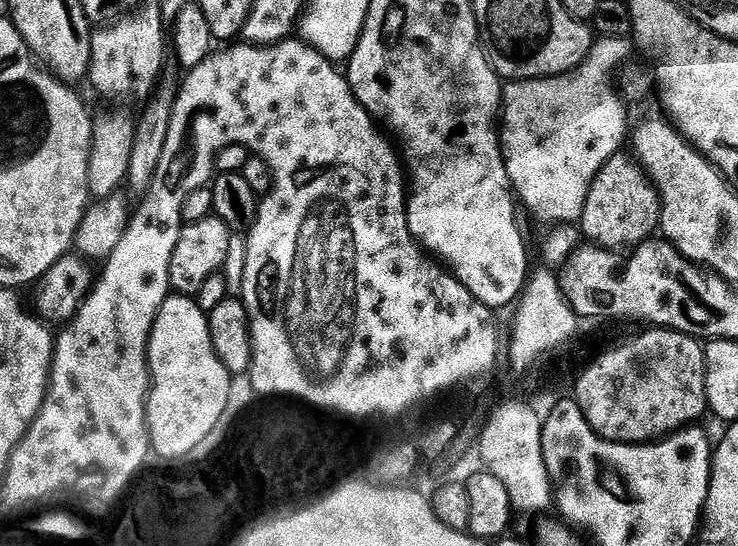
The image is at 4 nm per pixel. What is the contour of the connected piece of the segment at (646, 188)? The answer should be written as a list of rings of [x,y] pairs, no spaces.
[[[614,155],[600,167],[584,199],[578,227],[584,231],[588,239],[585,241],[597,248],[632,250],[645,240],[653,239],[660,227],[660,198],[656,189],[635,159],[624,155]]]

